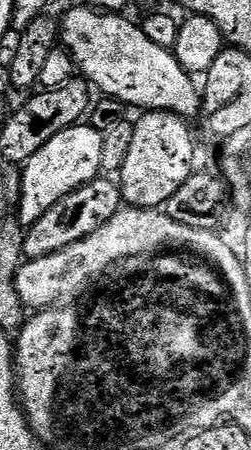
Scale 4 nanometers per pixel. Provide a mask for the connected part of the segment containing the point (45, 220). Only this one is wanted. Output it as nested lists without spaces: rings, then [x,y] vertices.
[[[100,177],[81,185],[81,189],[61,197],[61,201],[57,201],[49,213],[26,228],[23,236],[24,256],[27,259],[40,259],[43,255],[52,255],[89,237],[89,233],[97,230],[102,220],[113,217],[123,206],[123,192],[114,178]]]

